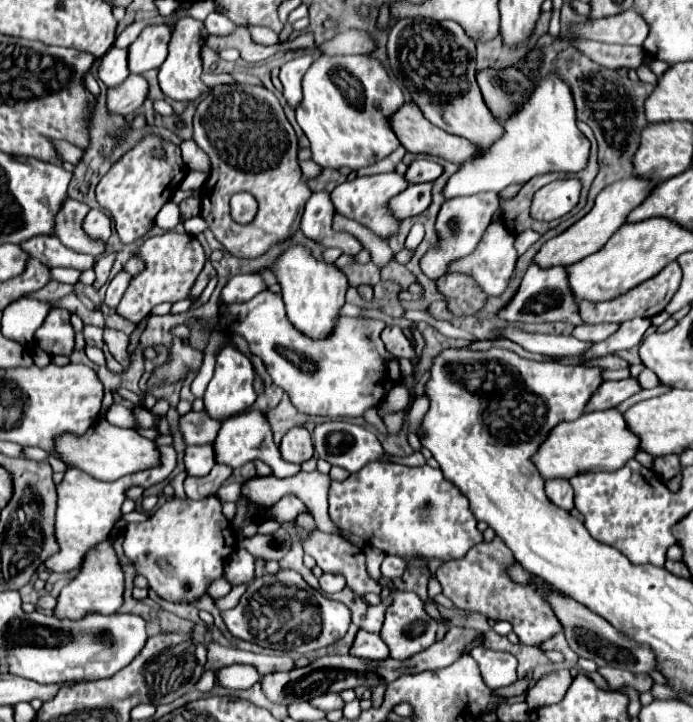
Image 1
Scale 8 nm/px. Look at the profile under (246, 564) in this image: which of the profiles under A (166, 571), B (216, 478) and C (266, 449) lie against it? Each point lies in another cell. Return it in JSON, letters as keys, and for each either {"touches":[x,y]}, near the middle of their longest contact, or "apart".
{"A":{"touches":[228,559]},"B":"apart","C":"apart"}

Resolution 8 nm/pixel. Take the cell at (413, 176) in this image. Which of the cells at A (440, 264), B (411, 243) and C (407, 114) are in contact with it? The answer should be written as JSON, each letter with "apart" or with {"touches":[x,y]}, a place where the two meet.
{"A":"apart","B":"apart","C":{"touches":[428,157]}}

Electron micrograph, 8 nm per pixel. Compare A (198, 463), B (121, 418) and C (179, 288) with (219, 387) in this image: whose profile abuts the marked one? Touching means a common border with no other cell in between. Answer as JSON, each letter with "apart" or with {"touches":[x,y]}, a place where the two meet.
{"A":"apart","B":"apart","C":"apart"}

